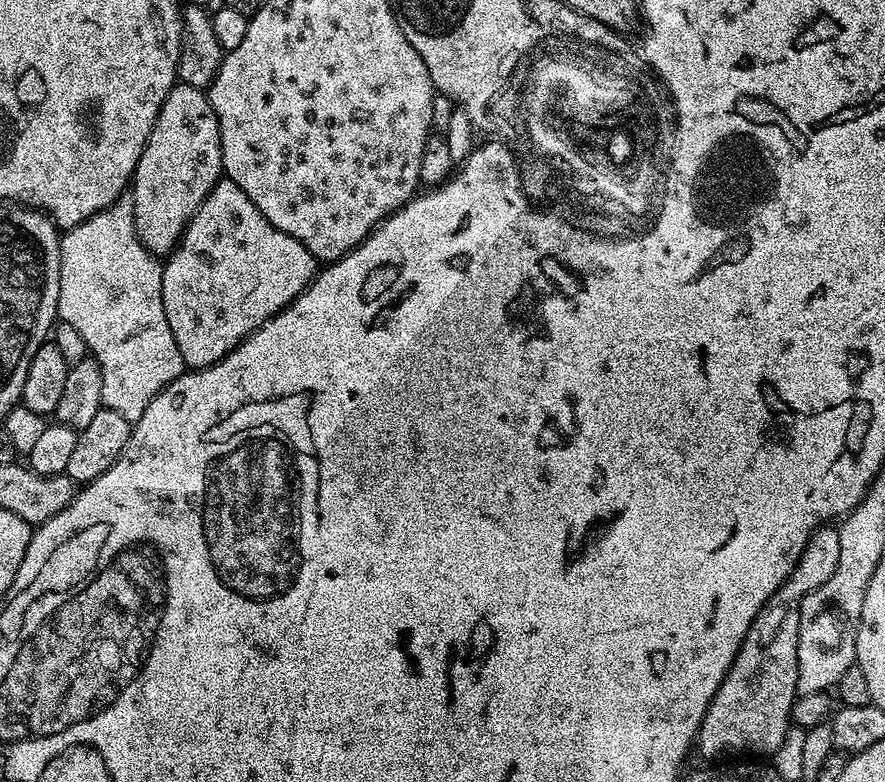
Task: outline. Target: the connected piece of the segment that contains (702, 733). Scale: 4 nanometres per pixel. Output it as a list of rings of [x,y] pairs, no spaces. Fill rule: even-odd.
[[[805,558],[797,564],[791,574],[786,578],[786,582],[782,586],[778,586],[778,590],[769,600],[762,606],[762,610],[758,610],[758,614],[754,618],[754,622],[750,626],[750,630],[746,630],[746,638],[742,642],[742,646],[738,650],[738,654],[734,658],[734,662],[730,666],[730,670],[726,674],[726,678],[722,682],[722,686],[718,686],[718,694],[714,694],[714,698],[710,702],[710,706],[706,710],[706,714],[700,723],[700,729],[696,732],[695,751],[701,752],[704,756],[736,756],[732,758],[768,758],[773,752],[778,750],[778,746],[782,746],[782,738],[786,738],[789,727],[792,724],[792,708],[796,705],[798,693],[798,630],[800,629],[800,603],[806,594],[810,594],[823,581],[826,575],[826,564],[820,560],[816,560],[811,564],[811,559]]]

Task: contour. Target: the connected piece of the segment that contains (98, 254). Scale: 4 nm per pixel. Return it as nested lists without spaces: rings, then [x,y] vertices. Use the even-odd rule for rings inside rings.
[[[121,198],[86,222],[67,229],[60,237],[60,289],[56,314],[61,324],[74,326],[102,370],[101,405],[135,422],[146,414],[146,406],[170,382],[186,371],[182,350],[174,342],[166,310],[162,306],[161,261],[142,246],[134,226],[131,199]]]

